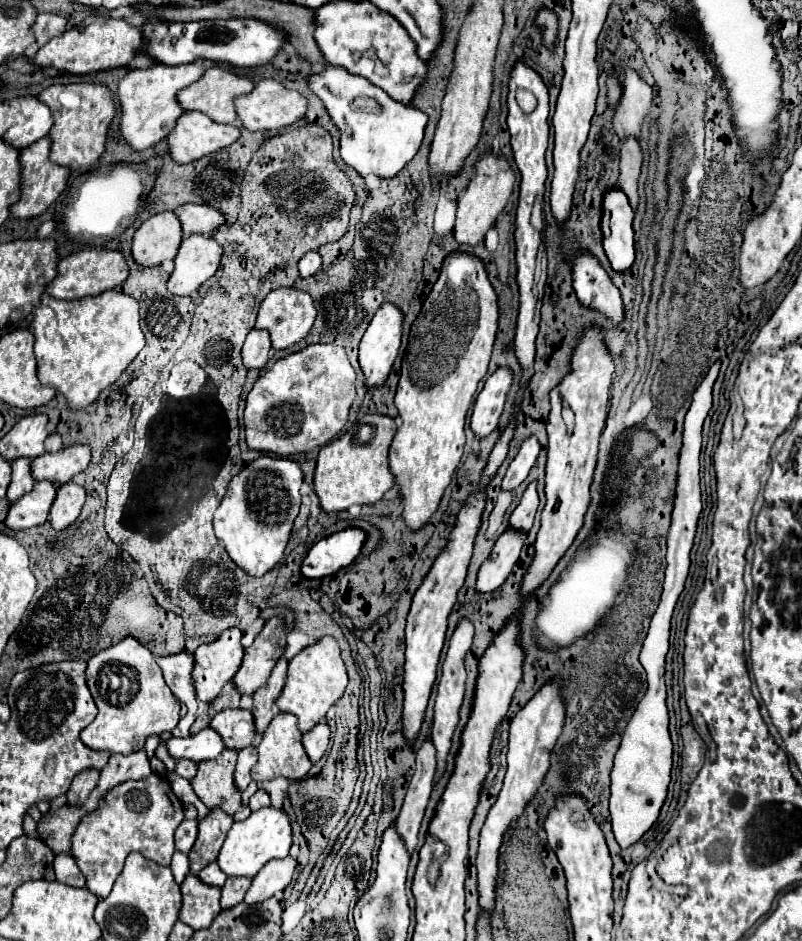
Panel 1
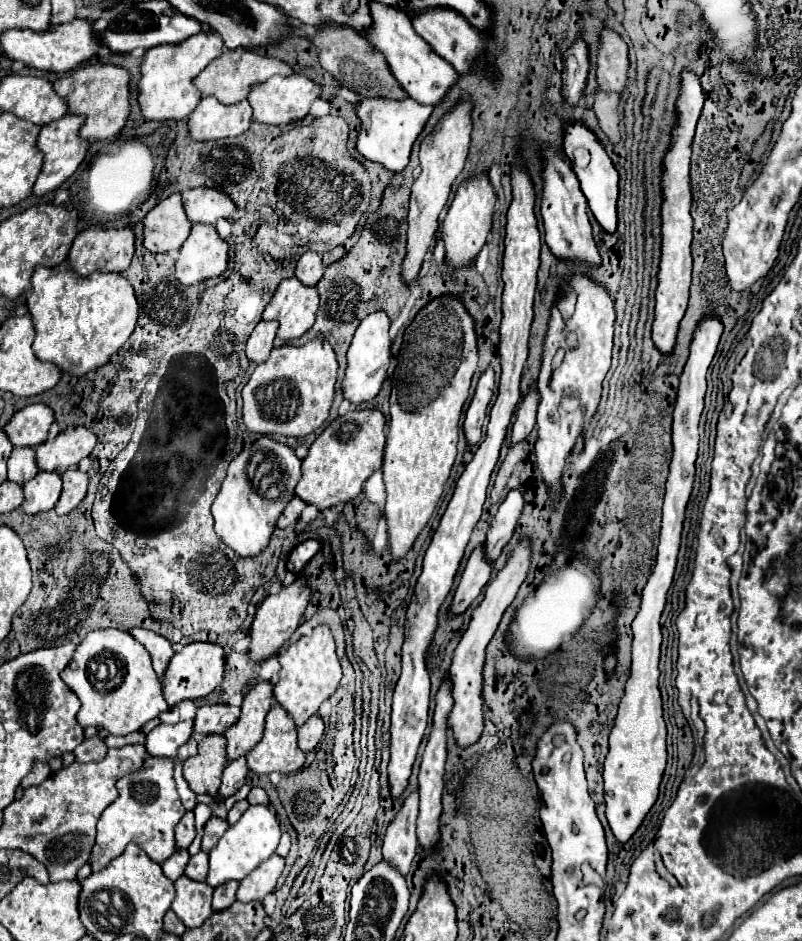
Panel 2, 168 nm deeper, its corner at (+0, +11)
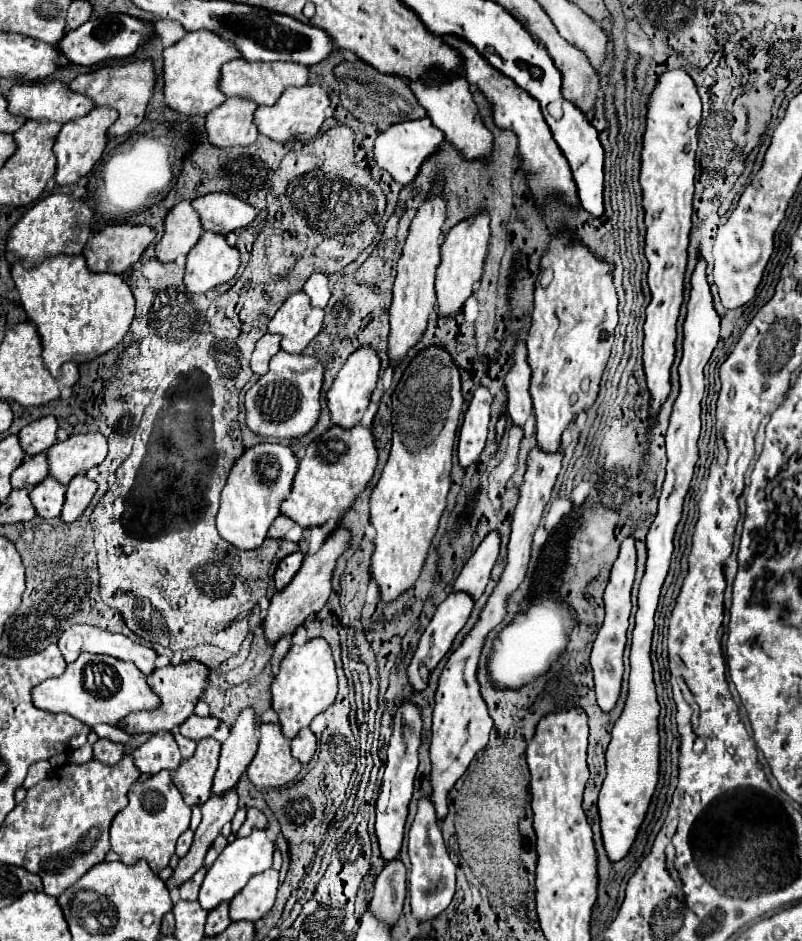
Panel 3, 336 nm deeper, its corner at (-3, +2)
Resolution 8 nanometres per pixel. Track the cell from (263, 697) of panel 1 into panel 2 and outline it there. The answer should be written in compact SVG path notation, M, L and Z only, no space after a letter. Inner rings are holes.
M259 682L245 694L239 720L223 734L227 740L227 762L247 756L249 750L263 738L263 726L271 708L271 696L271 682Z

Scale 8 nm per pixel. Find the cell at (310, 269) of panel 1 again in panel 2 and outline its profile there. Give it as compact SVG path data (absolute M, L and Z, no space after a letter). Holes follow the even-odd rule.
M305 252L297 262L297 274L295 274L305 286L317 286L317 282L323 278L323 264L321 256L315 252Z

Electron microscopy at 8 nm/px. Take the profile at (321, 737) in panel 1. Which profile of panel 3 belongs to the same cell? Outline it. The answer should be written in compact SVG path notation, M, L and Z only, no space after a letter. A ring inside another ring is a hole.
M306 727L292 739L292 755L306 765L316 753L316 735Z

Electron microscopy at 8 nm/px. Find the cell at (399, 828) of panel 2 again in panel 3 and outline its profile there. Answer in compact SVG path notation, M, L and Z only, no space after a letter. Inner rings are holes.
M392 859L384 865L382 873L376 879L374 885L374 897L372 897L372 911L380 915L380 919L398 919L402 913L402 903L406 897L406 865L402 859Z

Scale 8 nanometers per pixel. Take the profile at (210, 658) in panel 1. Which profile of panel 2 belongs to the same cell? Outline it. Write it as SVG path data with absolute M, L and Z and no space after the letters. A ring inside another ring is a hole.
M211 642L187 644L181 652L177 652L171 658L169 670L165 670L165 676L161 680L165 700L169 702L169 710L183 700L197 700L211 694L221 684L223 672L225 672L225 658L223 658L221 646L211 644Z

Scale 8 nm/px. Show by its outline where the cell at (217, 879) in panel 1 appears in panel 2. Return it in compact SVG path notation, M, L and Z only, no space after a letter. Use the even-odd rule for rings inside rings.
M199 852L195 856L191 856L187 868L185 868L185 876L195 880L195 882L203 882L205 876L207 876L207 854L205 852Z

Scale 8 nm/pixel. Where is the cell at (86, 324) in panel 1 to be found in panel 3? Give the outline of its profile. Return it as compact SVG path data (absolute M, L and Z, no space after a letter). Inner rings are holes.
M58 255L58 257L46 259L38 269L24 269L22 263L16 261L10 273L16 283L24 311L38 327L38 335L42 339L42 363L52 375L56 375L60 365L66 361L80 363L80 361L88 361L102 353L112 351L116 345L120 345L120 341L124 339L124 335L128 333L132 325L136 301L128 283L120 275L114 275L114 273L88 271L82 255L76 255L76 257Z

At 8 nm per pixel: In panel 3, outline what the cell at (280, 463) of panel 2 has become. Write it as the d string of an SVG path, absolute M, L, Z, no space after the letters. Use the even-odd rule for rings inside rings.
M260 443L244 451L244 455L230 469L228 481L222 489L220 511L216 515L216 527L222 539L242 551L262 547L272 521L280 515L280 505L290 497L294 475L298 471L298 459L280 443Z

